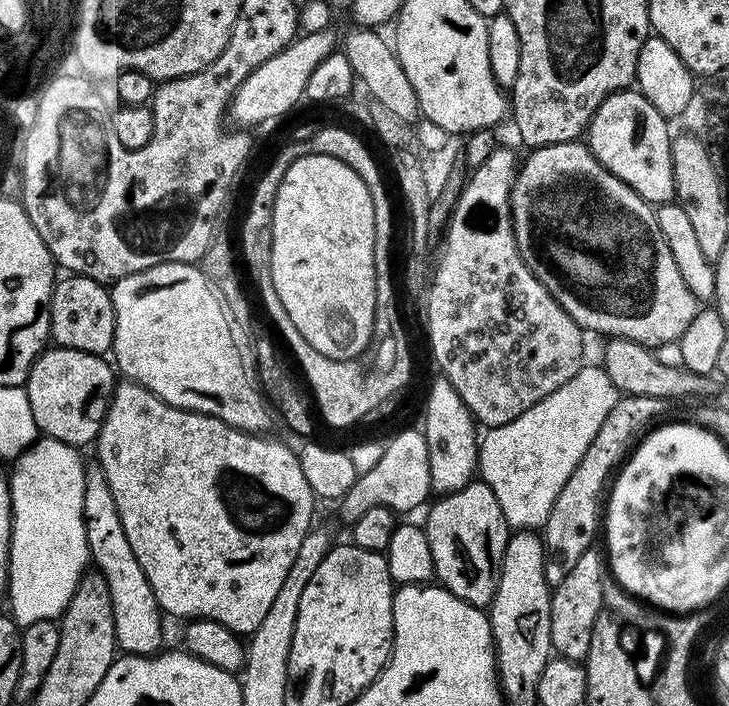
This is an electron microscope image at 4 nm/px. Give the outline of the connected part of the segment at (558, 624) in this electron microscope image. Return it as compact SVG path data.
M590 550L582 554L582 558L574 562L570 574L566 574L566 578L562 578L562 582L551 589L550 638L553 653L557 657L577 662L583 662L588 657L594 622L605 607L604 572L606 576L606 564L601 553L599 556L596 550Z

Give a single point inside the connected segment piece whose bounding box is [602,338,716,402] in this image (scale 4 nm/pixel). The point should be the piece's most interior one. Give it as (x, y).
(633, 369)

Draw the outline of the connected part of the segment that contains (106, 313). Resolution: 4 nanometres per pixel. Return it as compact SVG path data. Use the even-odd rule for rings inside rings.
M68 274L57 279L50 302L50 340L53 345L82 350L95 356L111 353L114 342L111 291L101 281L89 276Z

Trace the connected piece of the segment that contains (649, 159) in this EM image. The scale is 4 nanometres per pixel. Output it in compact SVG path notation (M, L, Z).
M625 90L615 92L606 97L602 106L592 116L586 133L588 149L624 184L628 184L653 206L667 204L676 195L674 186L674 166L672 165L672 141L673 133L668 133L669 121L651 104L639 90Z

